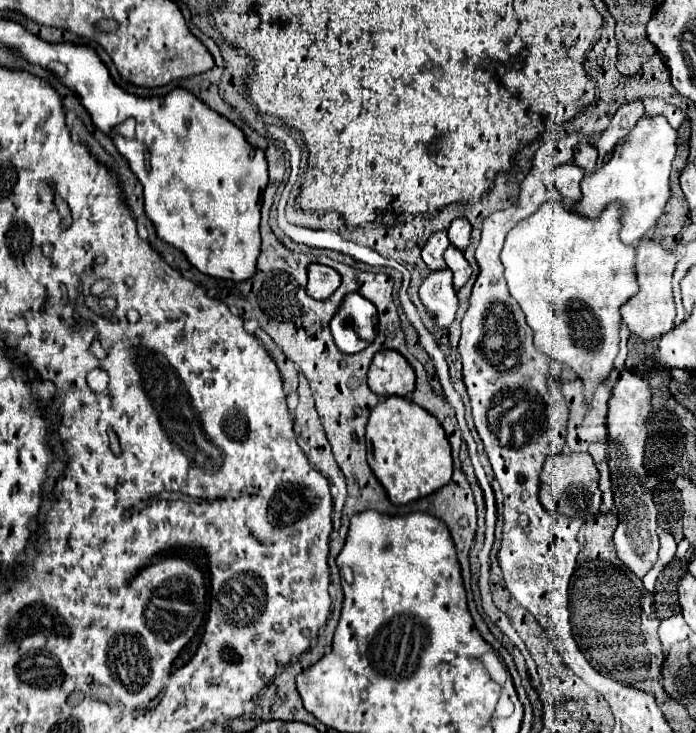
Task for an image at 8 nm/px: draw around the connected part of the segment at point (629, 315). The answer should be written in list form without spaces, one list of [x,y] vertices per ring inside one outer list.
[[[644,236],[640,244],[636,246],[636,264],[634,272],[640,284],[638,294],[634,294],[624,306],[622,306],[622,320],[630,328],[632,334],[636,334],[640,340],[648,342],[654,338],[660,338],[666,334],[670,328],[674,328],[674,296],[672,296],[672,274],[676,270],[676,254],[664,250],[656,240],[650,236]]]

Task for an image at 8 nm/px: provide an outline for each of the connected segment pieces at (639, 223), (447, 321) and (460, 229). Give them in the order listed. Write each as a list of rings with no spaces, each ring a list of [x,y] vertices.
[[[664,116],[640,118],[632,132],[616,146],[612,160],[604,168],[596,170],[592,176],[584,176],[582,200],[576,202],[570,210],[584,218],[596,218],[610,202],[620,200],[624,204],[620,240],[628,246],[636,244],[648,230],[656,226],[660,214],[664,212],[666,202],[672,196],[668,188],[668,176],[674,154],[676,154],[676,130],[666,122],[666,118]]]
[[[448,268],[430,272],[426,282],[420,286],[420,300],[440,328],[450,326],[458,310],[456,290],[452,286],[452,272]]]
[[[456,218],[452,222],[452,226],[448,228],[448,238],[452,242],[452,246],[456,246],[458,250],[466,250],[468,242],[470,242],[470,222],[466,218]]]

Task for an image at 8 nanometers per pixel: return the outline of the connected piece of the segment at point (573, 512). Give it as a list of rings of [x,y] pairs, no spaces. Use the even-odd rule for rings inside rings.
[[[570,452],[550,456],[542,468],[540,476],[540,502],[552,514],[564,514],[568,518],[594,516],[600,510],[600,474],[588,452]]]

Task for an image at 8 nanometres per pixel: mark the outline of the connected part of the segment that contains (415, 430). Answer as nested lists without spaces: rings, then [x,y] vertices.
[[[388,396],[372,410],[366,426],[368,464],[384,486],[392,504],[408,504],[424,498],[452,478],[452,456],[444,428],[432,414],[400,396]]]

